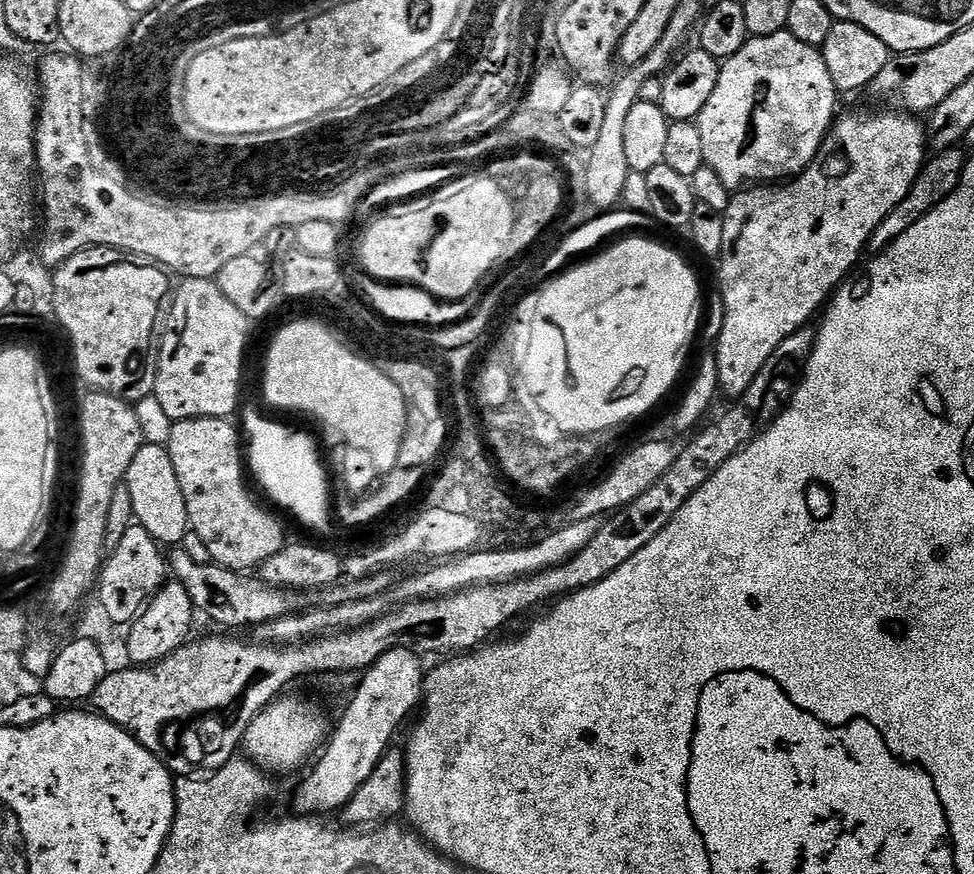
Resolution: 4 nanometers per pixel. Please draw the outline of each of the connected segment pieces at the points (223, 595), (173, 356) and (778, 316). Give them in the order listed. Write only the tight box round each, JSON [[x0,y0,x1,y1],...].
[[170,546,309,630],[154,279,249,422],[714,110,930,398]]

